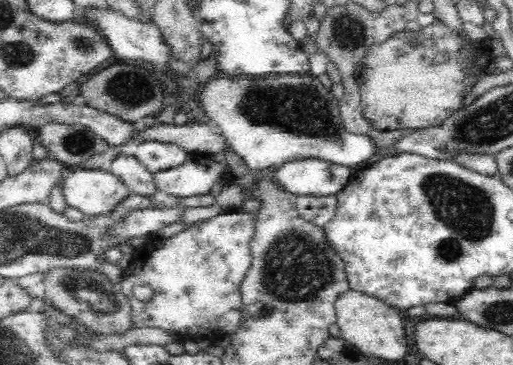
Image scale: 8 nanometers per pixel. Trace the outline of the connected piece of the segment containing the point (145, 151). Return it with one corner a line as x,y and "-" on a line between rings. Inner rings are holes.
154,140
137,145
132,148
130,154
151,174
177,168
191,155
177,145

